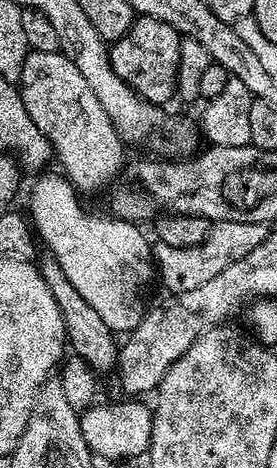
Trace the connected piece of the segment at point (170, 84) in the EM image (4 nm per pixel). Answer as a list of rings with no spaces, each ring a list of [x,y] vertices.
[[[138,16],[129,32],[123,34],[119,40],[113,41],[109,45],[110,65],[112,70],[116,70],[116,74],[120,74],[120,78],[131,90],[143,96],[149,104],[157,104],[166,106],[171,99],[175,99],[178,87],[176,86],[176,74],[180,66],[180,46],[183,37],[179,35],[176,29],[166,22],[162,22],[159,18]]]

